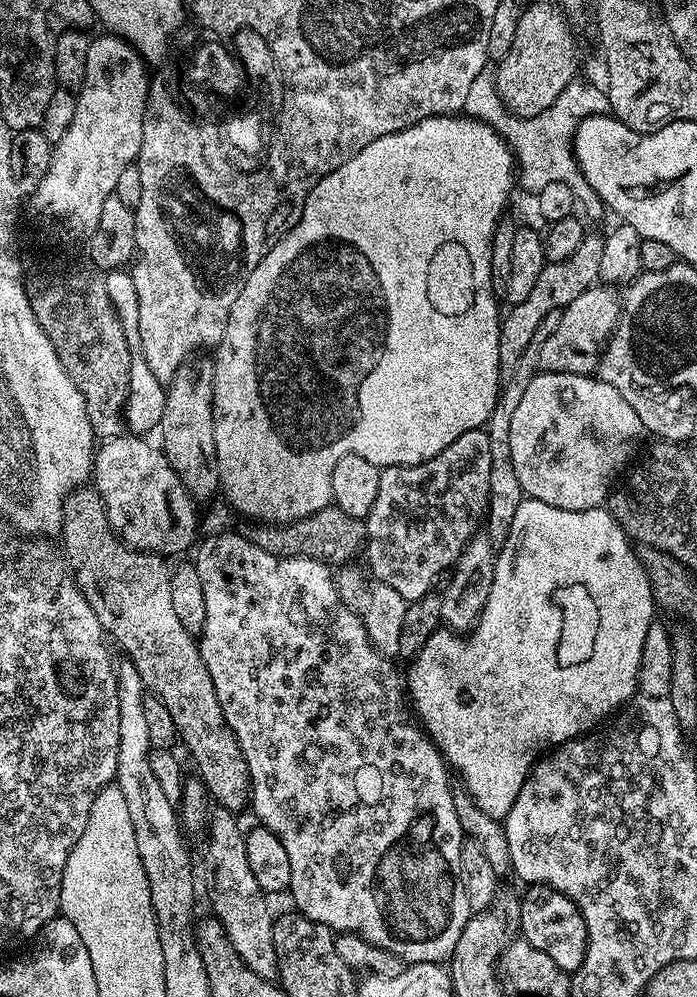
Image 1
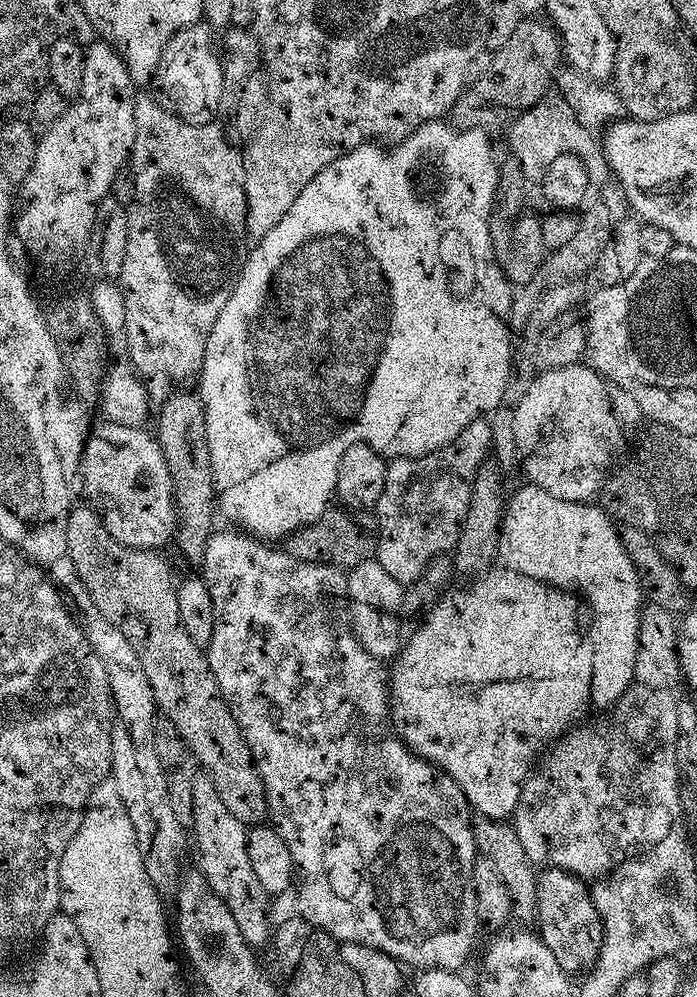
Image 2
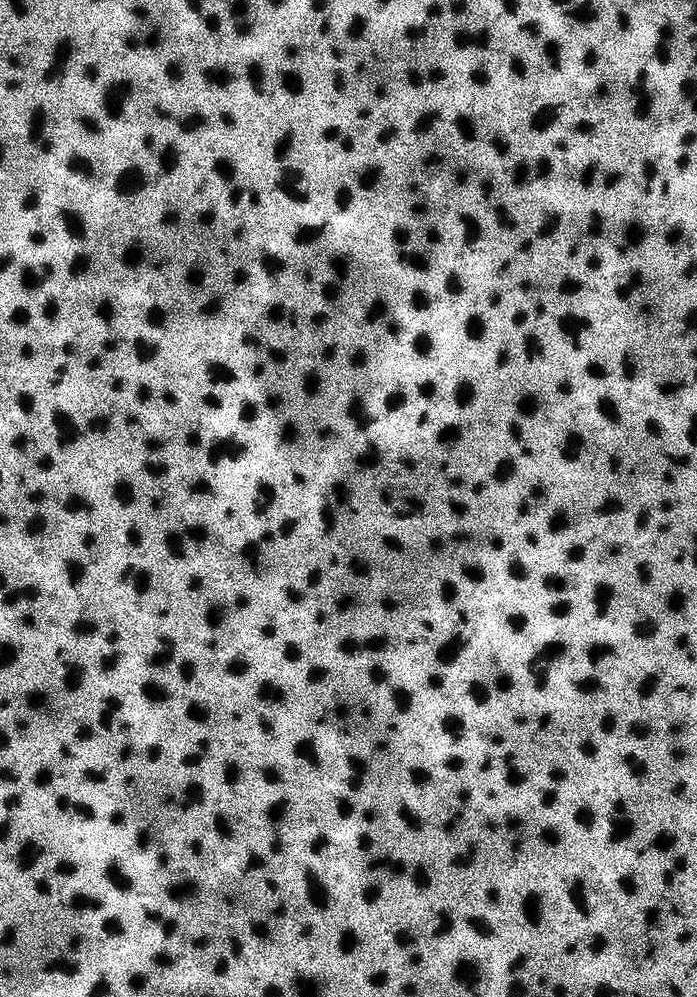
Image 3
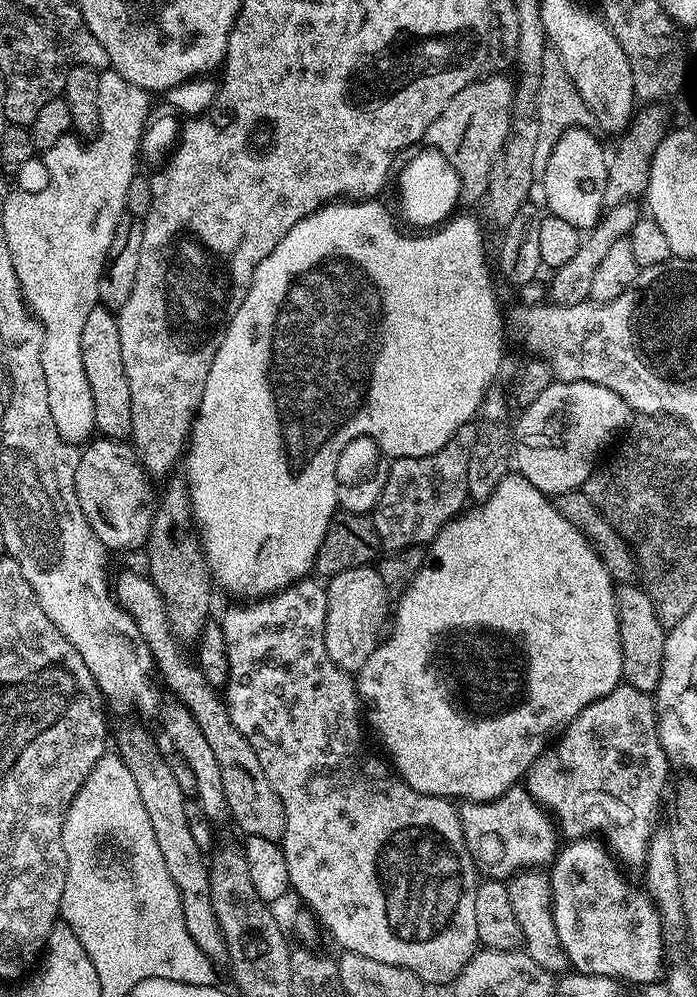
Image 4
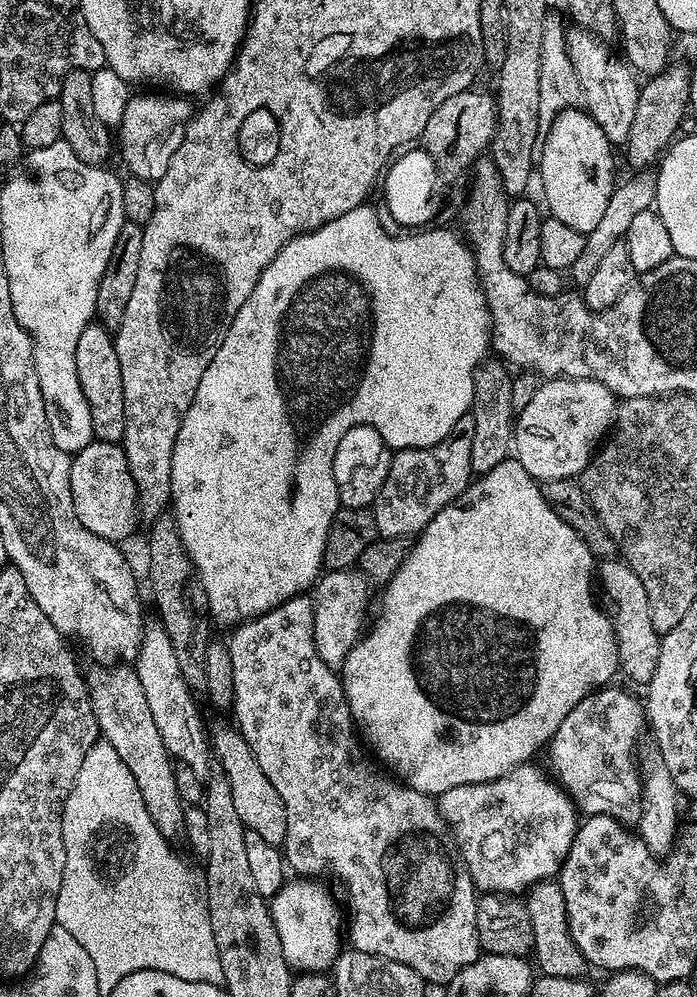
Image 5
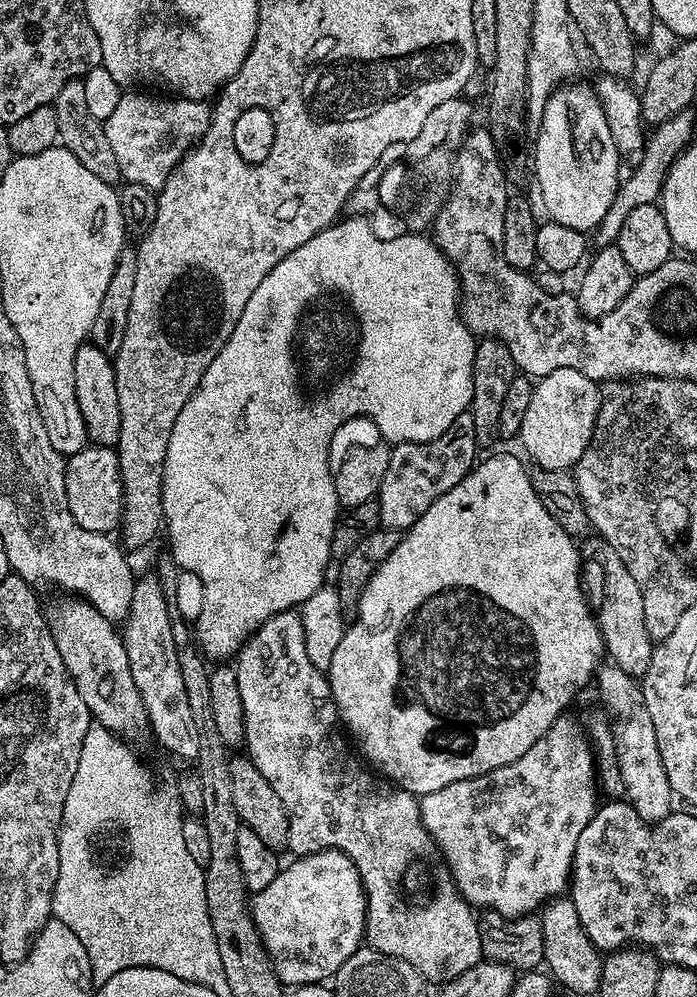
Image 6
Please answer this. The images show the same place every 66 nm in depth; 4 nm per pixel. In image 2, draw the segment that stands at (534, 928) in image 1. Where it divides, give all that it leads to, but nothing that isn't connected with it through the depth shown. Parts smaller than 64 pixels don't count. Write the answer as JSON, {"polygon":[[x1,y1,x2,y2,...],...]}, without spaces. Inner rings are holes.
{"polygon":[[550,866,546,870,539,873,536,881,535,923,540,924,540,928,538,927,540,941,550,948,550,954,554,954,562,970,566,970,569,974,587,973,595,965,600,953,600,943,604,941,604,928,600,925,600,915,594,906,592,896,588,893,588,884,561,868]]}

